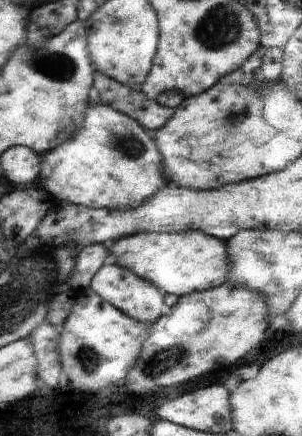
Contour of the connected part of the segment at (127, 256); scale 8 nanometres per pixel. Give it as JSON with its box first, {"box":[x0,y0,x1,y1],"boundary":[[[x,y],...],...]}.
{"box":[110,230,229,297],"boundary":[[[196,230],[184,233],[144,232],[110,243],[110,251],[113,261],[117,261],[119,266],[151,281],[162,293],[179,297],[219,287],[229,271],[227,255],[223,259],[223,243]]]}

